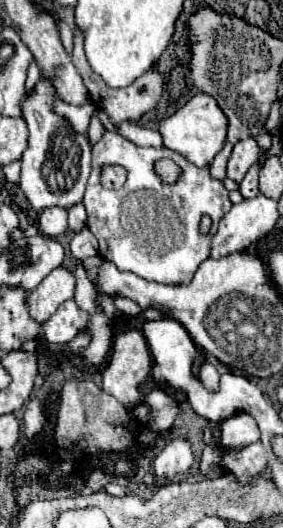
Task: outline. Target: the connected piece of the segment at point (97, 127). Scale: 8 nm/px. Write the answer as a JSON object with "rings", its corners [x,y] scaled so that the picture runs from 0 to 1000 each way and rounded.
{"rings":[[[325,222],[318,241],[311,241],[311,263],[318,263],[318,271],[325,271],[325,275],[346,271],[346,267],[360,263],[360,252],[367,252],[367,248],[375,248],[367,233],[360,233],[346,222]]]}

